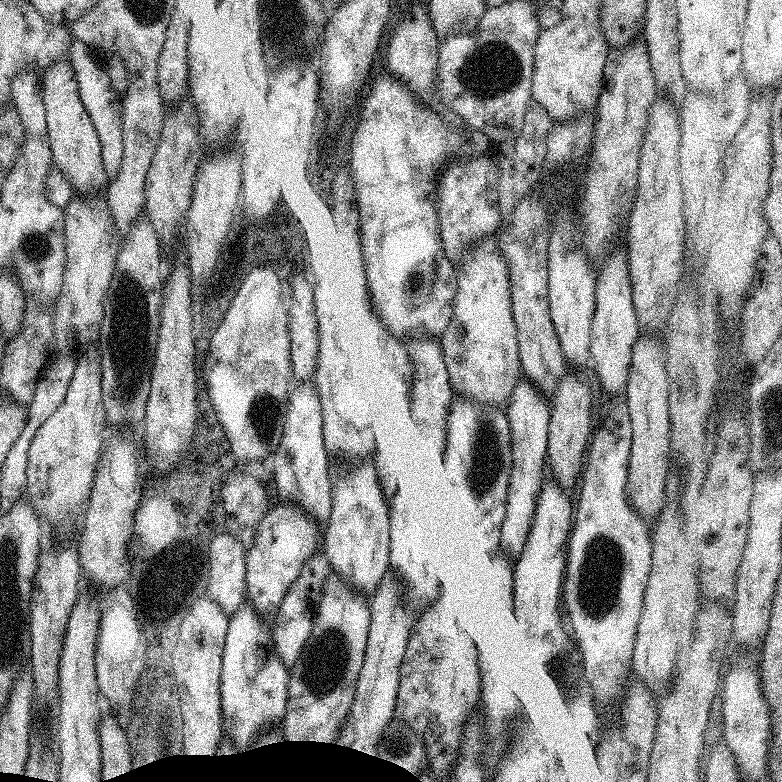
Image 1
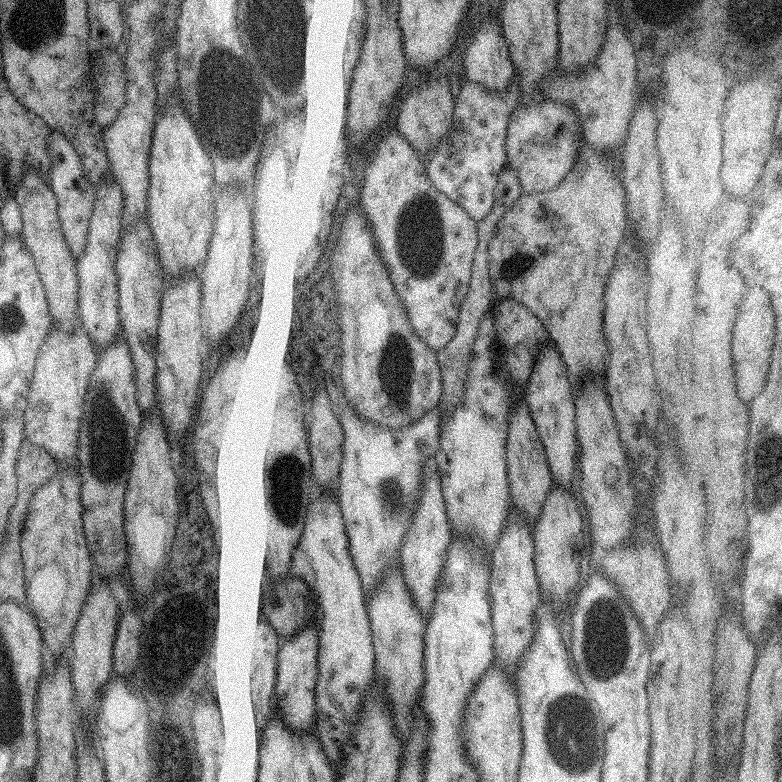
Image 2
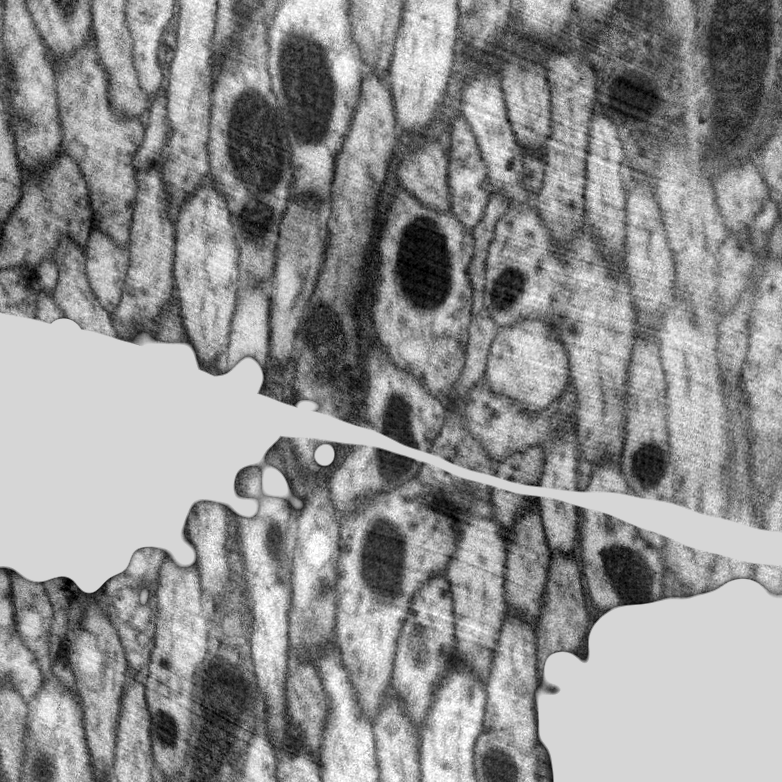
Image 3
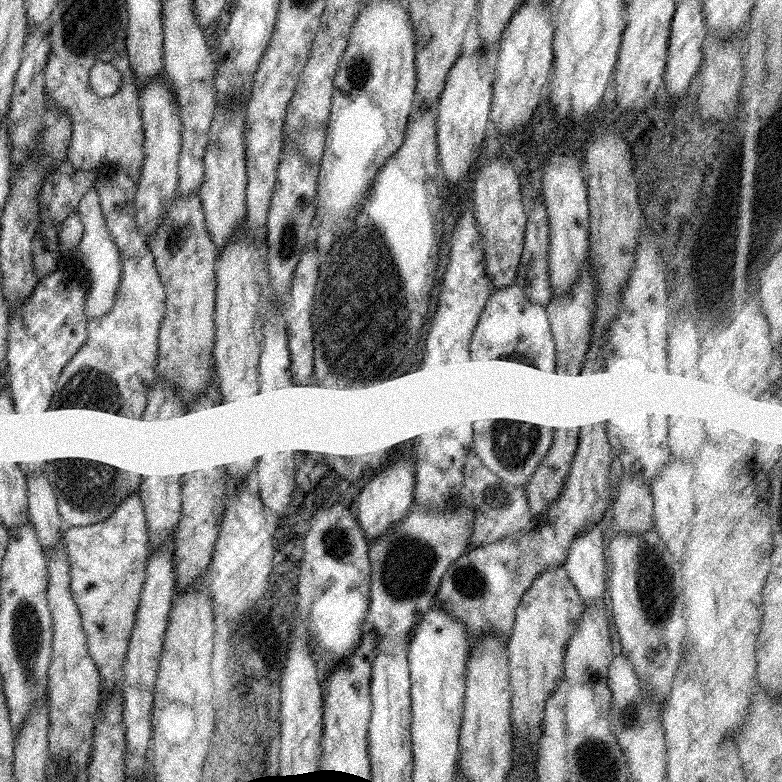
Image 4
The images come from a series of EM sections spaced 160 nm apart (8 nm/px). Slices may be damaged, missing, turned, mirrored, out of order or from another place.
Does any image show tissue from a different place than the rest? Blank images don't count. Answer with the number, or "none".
none

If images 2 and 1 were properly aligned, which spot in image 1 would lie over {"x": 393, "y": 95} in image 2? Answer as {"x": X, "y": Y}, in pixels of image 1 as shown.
{"x": 422, "y": 22}

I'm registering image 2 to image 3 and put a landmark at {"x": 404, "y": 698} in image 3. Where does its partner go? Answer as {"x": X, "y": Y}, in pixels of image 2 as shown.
{"x": 405, "y": 643}

